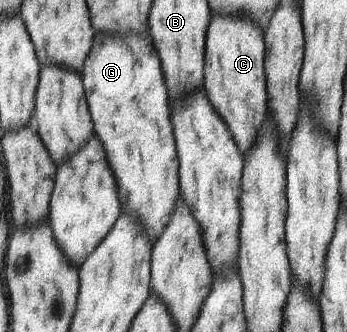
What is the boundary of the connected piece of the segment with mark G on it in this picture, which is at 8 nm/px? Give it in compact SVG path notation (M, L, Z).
M133 32L123 37L105 33L97 34L93 50L85 63L82 79L94 120L94 132L107 146L107 160L118 180L122 210L134 213L134 216L142 222L146 232L150 233L150 238L156 243L171 222L182 192L169 89L162 69L162 60L154 47L150 32Z

